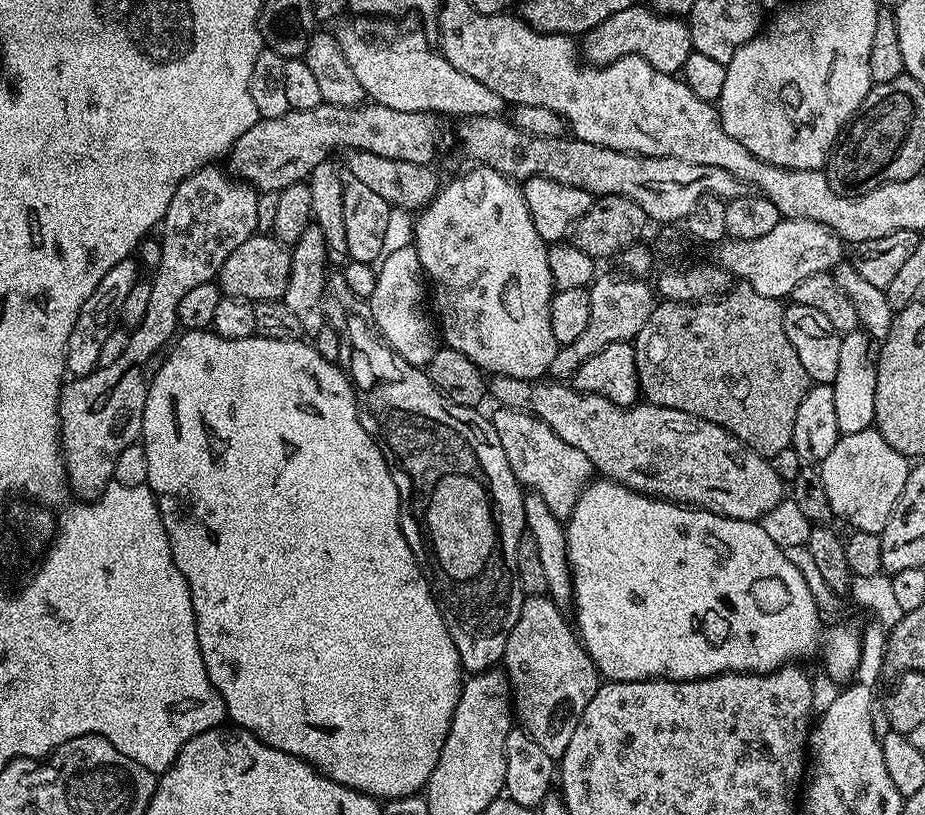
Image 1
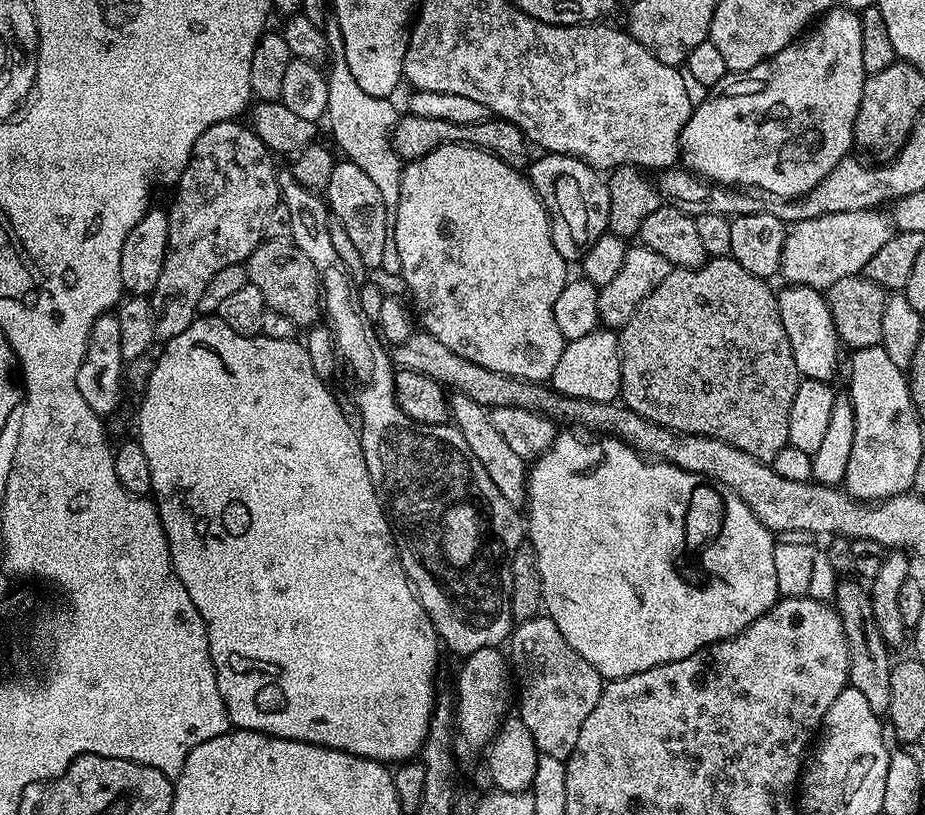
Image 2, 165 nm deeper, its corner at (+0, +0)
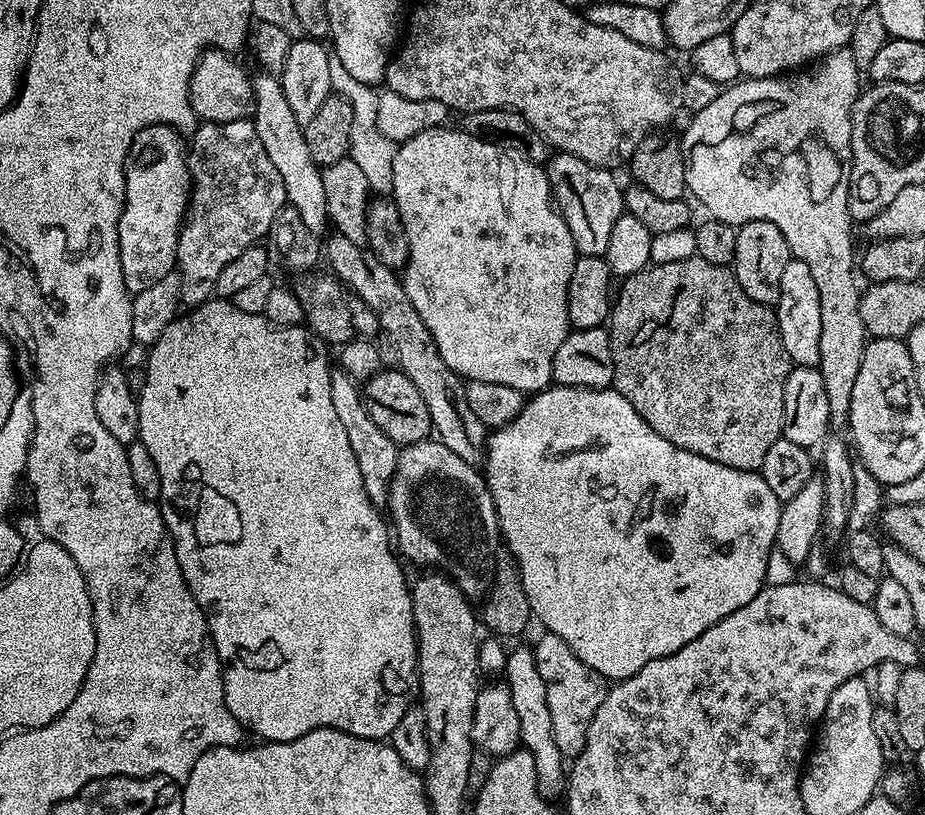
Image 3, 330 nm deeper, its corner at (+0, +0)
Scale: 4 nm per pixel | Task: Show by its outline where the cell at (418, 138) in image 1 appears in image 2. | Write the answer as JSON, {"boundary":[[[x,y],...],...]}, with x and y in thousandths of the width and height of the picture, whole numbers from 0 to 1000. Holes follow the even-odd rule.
{"boundary":[[[437,140],[429,146],[423,172],[429,189],[437,199],[456,194],[461,189],[465,189],[465,184],[474,184],[474,179],[506,177],[510,182],[520,182],[522,187],[537,191],[539,196],[547,199],[547,204],[552,206],[566,209],[573,200],[571,168],[558,152],[539,145],[529,145],[511,152],[496,152],[495,150],[478,150],[478,145],[452,145],[444,140]]]}

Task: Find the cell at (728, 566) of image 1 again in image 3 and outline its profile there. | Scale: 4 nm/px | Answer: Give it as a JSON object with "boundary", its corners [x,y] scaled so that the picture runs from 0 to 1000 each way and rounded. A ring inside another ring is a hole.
{"boundary":[[[601,471],[568,490],[566,502],[554,518],[529,534],[521,566],[521,583],[538,631],[544,666],[547,672],[549,667],[548,676],[562,701],[564,724],[569,724],[576,757],[581,762],[584,760],[591,774],[608,783],[608,788],[612,788],[612,793],[616,793],[616,798],[621,798],[634,817],[646,822],[646,827],[658,836],[681,832],[690,827],[698,812],[737,798],[742,788],[750,788],[755,778],[768,773],[768,768],[785,758],[785,753],[794,753],[794,748],[806,744],[806,739],[811,739],[811,734],[827,720],[829,686],[839,666],[845,622],[845,615],[839,610],[837,601],[828,596],[821,578],[794,577],[746,552],[737,552],[729,547],[729,542],[720,542],[720,537],[716,537],[716,533],[711,533],[689,508],[685,498],[681,498],[681,493],[677,493],[665,475],[622,476]]]}

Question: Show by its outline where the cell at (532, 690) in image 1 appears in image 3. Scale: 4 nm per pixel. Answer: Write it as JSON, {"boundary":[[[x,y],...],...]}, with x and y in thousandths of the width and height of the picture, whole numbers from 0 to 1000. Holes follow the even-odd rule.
{"boundary":[[[594,774],[587,779],[577,790],[575,801],[582,827],[586,827],[586,837],[590,839],[590,866],[595,866],[595,881],[599,881],[599,910],[603,910],[603,920],[608,920],[611,930],[622,930],[629,925],[629,915],[634,915],[638,886],[642,886],[642,876],[646,876],[646,866],[651,866],[651,856],[655,856],[659,839],[646,822],[634,817],[608,783]]]}

